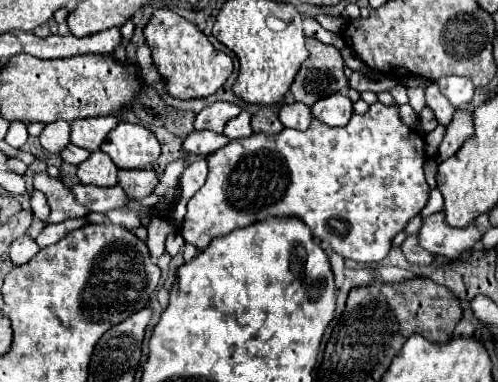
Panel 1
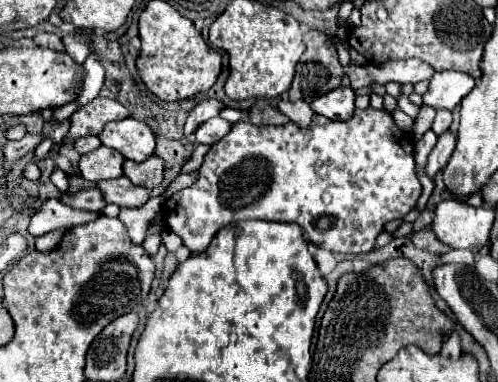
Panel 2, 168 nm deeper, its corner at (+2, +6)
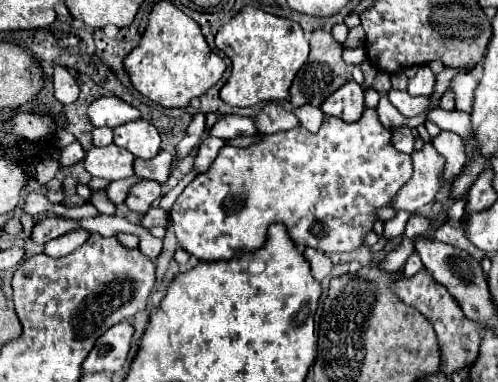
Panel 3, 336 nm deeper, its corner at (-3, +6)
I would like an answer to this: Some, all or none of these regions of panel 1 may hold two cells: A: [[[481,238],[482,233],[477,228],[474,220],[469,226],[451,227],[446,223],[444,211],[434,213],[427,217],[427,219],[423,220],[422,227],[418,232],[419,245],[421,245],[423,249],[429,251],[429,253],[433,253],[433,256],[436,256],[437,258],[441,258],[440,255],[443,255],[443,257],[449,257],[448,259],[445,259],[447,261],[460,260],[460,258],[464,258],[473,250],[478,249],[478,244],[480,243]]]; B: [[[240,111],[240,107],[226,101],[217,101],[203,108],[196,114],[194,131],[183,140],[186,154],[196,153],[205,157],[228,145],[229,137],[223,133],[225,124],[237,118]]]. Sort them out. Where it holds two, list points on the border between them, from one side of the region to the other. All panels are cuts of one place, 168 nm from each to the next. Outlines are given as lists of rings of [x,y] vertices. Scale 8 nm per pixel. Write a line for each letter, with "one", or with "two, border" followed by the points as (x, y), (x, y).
A: one
B: two, border (194, 130), (210, 129), (222, 132)

